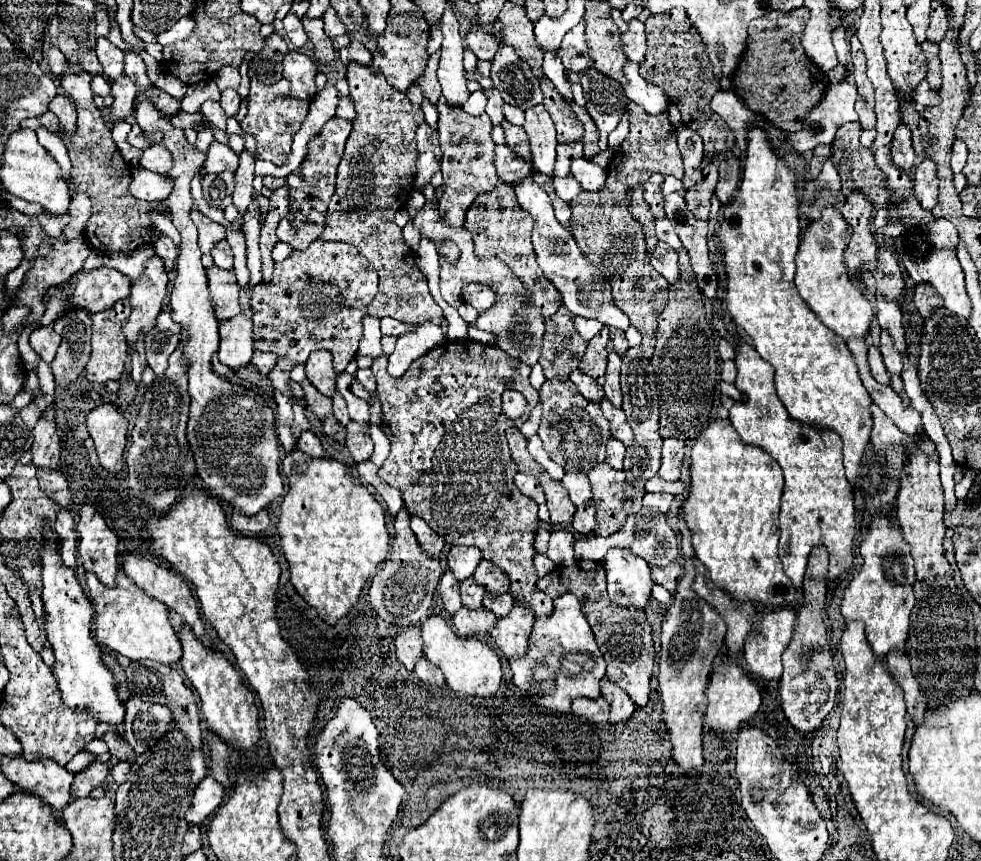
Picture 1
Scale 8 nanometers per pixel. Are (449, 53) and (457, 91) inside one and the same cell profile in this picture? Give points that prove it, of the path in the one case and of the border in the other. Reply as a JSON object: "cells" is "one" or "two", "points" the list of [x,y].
{"cells":"one","points":[[454,71]]}

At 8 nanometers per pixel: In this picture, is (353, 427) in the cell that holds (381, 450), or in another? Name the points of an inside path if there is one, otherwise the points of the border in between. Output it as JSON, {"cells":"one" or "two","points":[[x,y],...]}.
{"cells":"two","points":[[370,424],[370,435],[373,441],[373,453],[370,457],[370,460]]}

